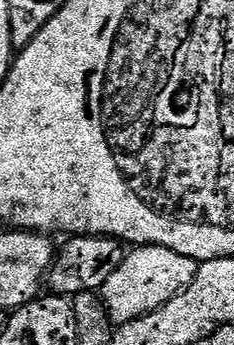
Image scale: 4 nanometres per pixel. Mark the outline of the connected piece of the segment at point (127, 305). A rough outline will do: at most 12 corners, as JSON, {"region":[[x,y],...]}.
{"region":[[138,245],[104,281],[116,325],[159,311],[200,264]]}

